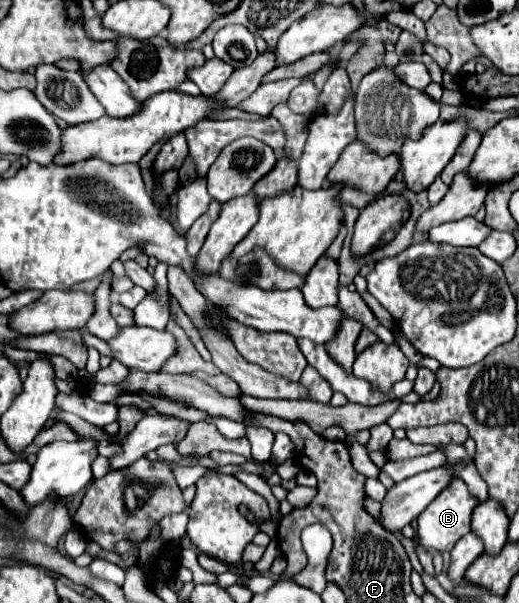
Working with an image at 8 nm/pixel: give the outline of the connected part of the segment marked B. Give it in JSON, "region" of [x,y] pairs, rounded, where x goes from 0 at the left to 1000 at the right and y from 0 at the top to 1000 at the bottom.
{"region":[[[877,796],[877,803],[865,803],[861,813],[854,813],[823,842],[815,852],[803,859],[803,889],[807,889],[807,905],[815,912],[846,912],[846,915],[865,915],[877,899],[896,889],[908,876],[908,849],[923,836],[915,823],[900,816],[900,806],[888,796]]]}

